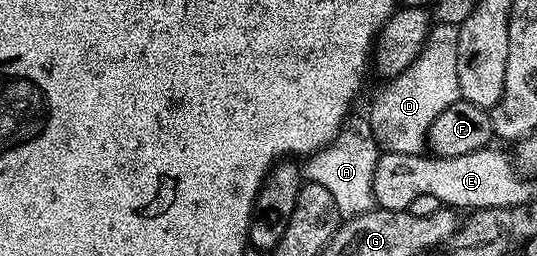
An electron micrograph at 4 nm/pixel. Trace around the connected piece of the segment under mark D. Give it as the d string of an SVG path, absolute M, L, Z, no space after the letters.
M437 23L428 35L423 52L416 58L414 64L406 72L402 72L391 79L380 94L375 98L368 119L379 147L391 154L419 154L426 146L428 130L434 120L450 106L461 99L457 78L457 46L458 29L454 25Z

